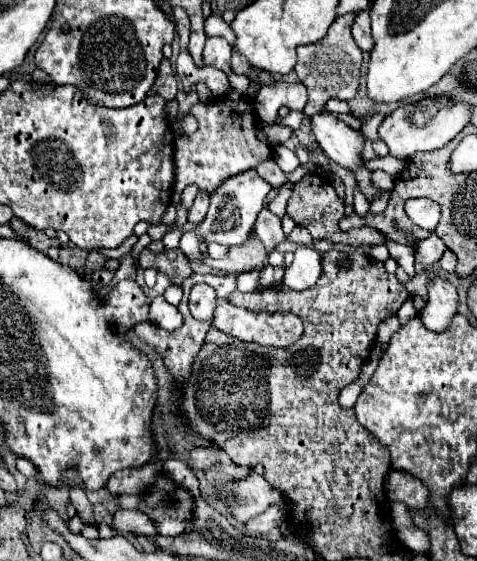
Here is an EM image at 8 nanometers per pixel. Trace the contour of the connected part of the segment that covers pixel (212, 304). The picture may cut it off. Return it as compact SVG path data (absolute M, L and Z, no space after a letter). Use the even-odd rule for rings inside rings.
M196 284L189 296L189 309L196 319L211 320L216 308L215 290L207 284Z

